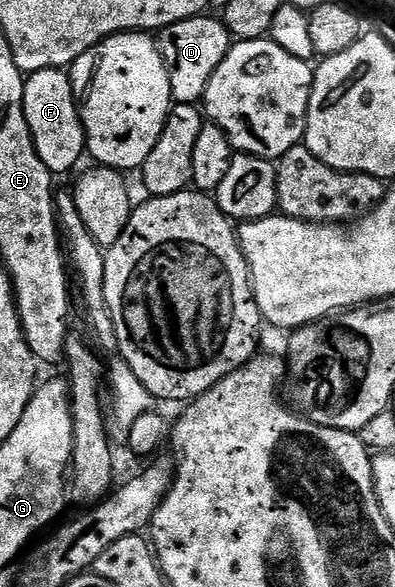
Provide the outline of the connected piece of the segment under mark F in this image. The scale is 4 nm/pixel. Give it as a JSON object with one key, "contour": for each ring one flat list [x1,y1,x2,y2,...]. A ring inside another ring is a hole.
{"contour":[[62,68,37,70,36,73,26,78,26,83,24,84,24,116,28,120,28,128,34,137,36,152,40,156,40,160,44,160,46,169,54,176,68,173,81,160,82,154,84,158,87,153,86,129,82,123,80,98,76,93,76,82,73,77,70,79,66,74,69,73]]}

